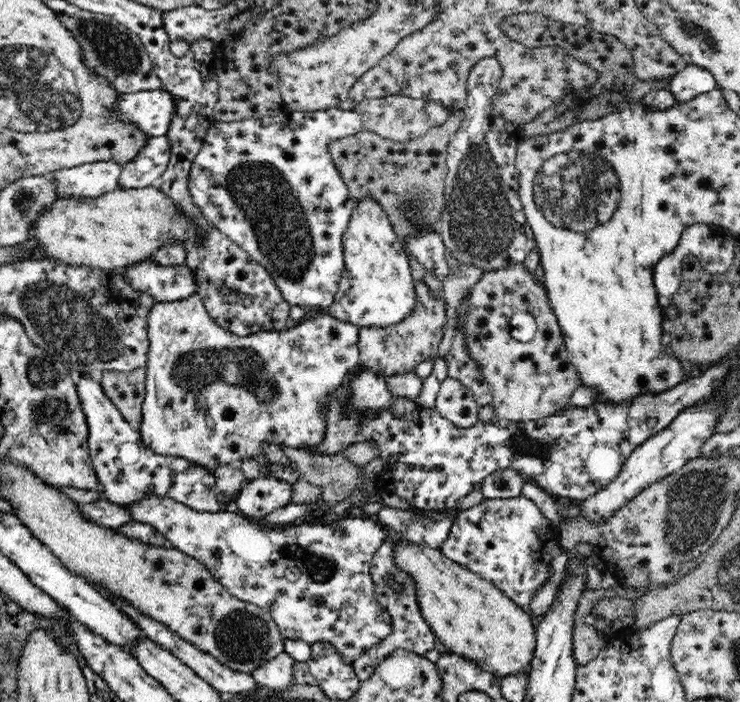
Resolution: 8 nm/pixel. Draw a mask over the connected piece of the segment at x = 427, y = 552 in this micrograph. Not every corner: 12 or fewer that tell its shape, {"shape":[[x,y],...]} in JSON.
{"shape":[[396,542],[439,647],[500,680],[536,621],[441,549]]}

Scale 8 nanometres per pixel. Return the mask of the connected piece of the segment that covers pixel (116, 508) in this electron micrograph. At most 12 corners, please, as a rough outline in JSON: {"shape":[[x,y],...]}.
{"shape":[[106,499],[83,504],[88,521],[111,529],[133,520],[128,509]]}

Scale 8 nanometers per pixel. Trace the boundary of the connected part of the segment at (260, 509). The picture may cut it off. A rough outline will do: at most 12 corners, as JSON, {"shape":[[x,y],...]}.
{"shape":[[273,477],[245,484],[236,503],[260,520],[291,502],[291,484]]}

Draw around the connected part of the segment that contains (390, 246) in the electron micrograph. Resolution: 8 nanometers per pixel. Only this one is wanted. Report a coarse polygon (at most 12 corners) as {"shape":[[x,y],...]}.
{"shape":[[371,196],[341,236],[327,312],[384,327],[416,304],[408,251]]}

